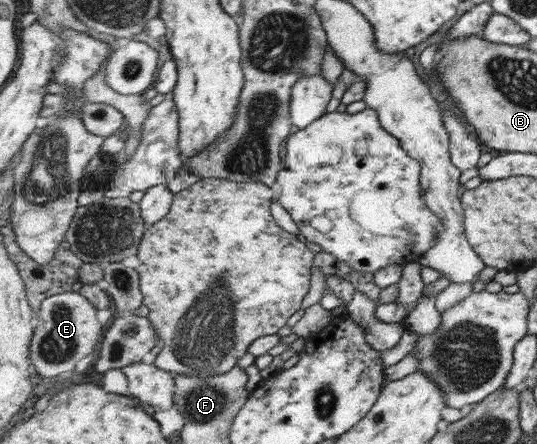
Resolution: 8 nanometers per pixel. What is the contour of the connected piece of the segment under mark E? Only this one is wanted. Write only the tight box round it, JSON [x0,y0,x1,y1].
[31,292,105,379]

